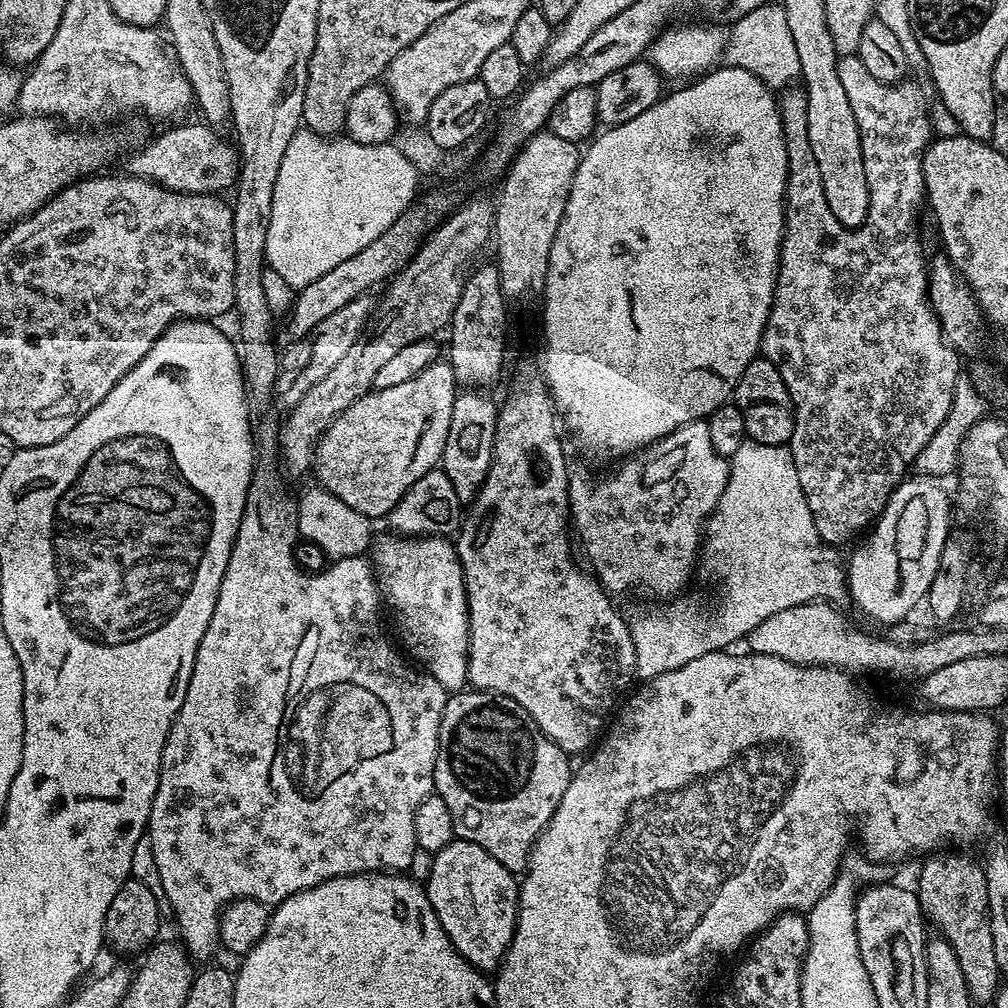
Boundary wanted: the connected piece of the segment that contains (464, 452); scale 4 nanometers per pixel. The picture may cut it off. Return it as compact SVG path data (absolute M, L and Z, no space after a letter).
M460 390L454 398L454 410L450 413L450 430L446 433L446 446L442 467L446 478L454 485L461 505L471 505L475 500L492 465L496 441L497 405L491 404L480 390Z

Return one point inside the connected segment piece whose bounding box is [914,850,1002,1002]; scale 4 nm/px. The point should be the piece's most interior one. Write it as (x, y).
(952, 890)

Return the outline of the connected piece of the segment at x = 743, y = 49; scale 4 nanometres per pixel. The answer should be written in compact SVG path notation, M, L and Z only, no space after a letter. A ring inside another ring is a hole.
M769 2L766 6L758 6L758 10L750 10L750 14L735 21L731 28L726 36L722 57L727 67L750 70L750 74L762 78L762 82L773 90L787 89L800 80L798 50L794 50L794 37L790 35L783 3Z

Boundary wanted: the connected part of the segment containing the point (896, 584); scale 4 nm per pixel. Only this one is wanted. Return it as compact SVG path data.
M919 474L913 477L896 485L870 531L859 541L860 549L846 560L851 603L856 603L870 619L881 620L887 626L907 620L915 604L927 597L953 527L952 504L940 485L943 483Z

